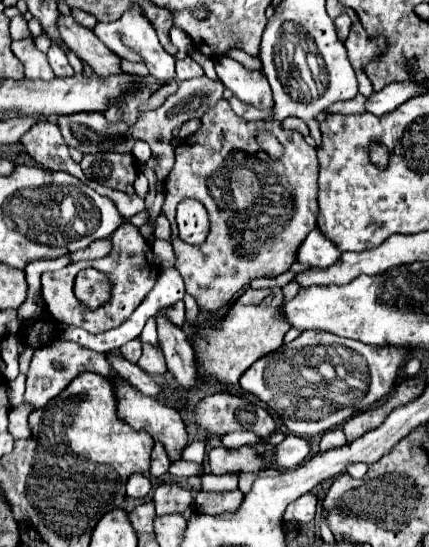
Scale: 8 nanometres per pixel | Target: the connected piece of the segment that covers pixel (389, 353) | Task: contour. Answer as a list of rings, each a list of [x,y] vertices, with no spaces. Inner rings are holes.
[[[306,330],[290,344],[282,344],[270,356],[254,362],[240,378],[240,386],[266,402],[290,432],[312,438],[342,426],[354,414],[386,398],[406,356],[406,348],[378,348],[322,330]],[[362,356],[368,370],[362,370]]]

